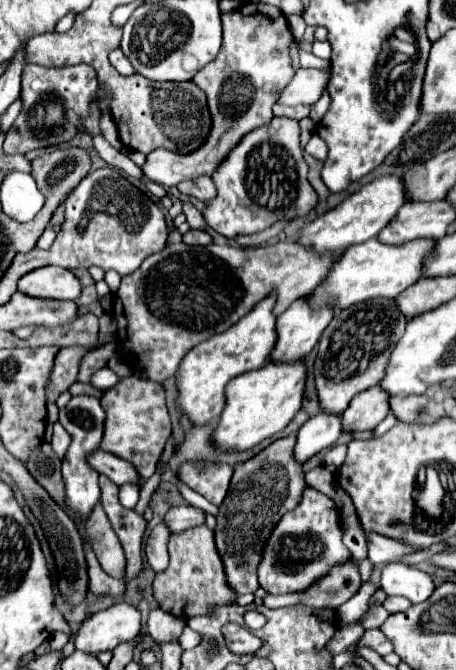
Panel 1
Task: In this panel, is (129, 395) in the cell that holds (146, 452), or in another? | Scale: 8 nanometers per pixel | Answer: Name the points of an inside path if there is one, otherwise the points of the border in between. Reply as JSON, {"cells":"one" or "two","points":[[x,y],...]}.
{"cells":"one","points":[[146,446],[141,432]]}

